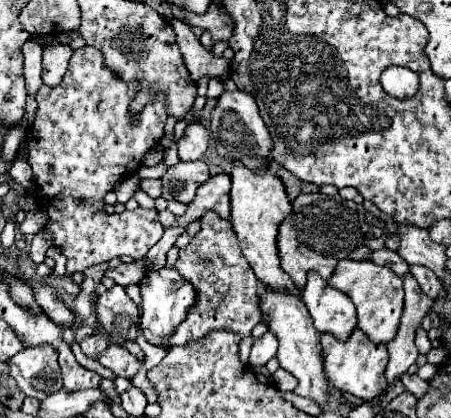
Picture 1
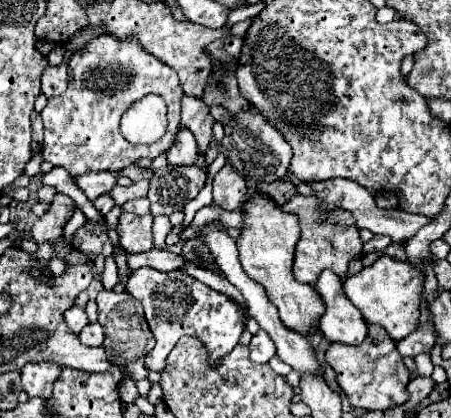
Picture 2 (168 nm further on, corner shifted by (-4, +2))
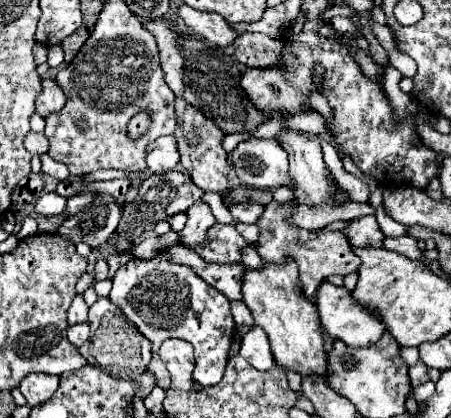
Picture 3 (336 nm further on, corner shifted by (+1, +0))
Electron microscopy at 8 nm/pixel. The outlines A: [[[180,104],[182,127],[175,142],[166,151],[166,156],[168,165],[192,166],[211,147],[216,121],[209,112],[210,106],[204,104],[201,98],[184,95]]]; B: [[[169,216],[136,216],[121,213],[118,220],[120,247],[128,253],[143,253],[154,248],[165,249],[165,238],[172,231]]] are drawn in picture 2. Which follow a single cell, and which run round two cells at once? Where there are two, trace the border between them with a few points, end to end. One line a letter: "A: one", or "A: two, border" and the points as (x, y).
A: two, border (182, 127), (184, 126), (194, 137), (197, 144), (197, 152), (200, 155)
B: two, border (154, 217), (151, 226), (151, 238), (154, 246)

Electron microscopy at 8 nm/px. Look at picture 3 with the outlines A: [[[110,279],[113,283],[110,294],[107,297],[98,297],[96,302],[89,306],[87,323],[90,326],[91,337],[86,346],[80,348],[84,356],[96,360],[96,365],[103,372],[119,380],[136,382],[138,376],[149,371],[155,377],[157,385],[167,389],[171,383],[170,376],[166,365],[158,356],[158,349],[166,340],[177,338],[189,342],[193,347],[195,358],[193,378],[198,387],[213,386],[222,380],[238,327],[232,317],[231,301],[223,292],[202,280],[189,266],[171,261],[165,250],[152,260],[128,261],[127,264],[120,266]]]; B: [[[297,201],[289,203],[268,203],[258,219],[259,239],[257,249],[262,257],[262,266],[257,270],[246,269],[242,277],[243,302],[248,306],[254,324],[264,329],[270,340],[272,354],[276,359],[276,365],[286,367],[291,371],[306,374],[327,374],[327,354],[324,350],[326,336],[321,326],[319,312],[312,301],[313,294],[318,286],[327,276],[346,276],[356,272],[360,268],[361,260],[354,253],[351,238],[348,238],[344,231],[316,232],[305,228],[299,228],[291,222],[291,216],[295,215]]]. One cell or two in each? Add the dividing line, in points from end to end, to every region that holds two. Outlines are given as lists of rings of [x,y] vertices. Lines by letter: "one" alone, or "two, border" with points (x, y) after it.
A: two, border (107, 296), (149, 341), (151, 348), (150, 359), (146, 366), (147, 370)
B: two, border (263, 263), (268, 260), (282, 262), (288, 255), (297, 266), (303, 293), (311, 300)

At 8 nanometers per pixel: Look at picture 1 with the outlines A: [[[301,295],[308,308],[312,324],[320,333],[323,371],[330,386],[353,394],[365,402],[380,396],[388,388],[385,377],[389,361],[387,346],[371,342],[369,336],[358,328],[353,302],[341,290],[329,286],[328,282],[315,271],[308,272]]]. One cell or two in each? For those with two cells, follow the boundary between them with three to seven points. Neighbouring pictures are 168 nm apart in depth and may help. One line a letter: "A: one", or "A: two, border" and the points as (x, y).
A: two, border (357, 328), (355, 327), (344, 340), (338, 340), (327, 332), (320, 333)

